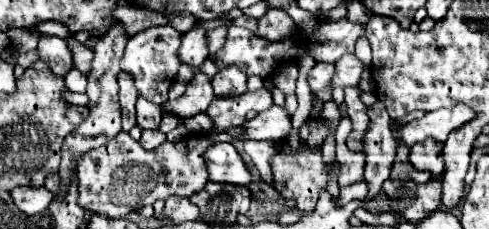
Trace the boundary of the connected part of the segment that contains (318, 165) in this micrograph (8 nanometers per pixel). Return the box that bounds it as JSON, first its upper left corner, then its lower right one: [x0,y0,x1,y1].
[270,140,340,212]

